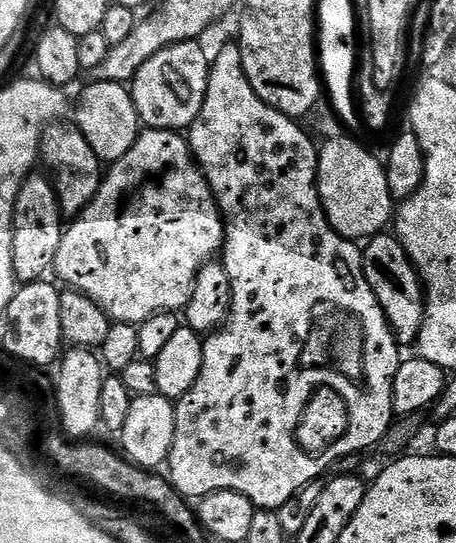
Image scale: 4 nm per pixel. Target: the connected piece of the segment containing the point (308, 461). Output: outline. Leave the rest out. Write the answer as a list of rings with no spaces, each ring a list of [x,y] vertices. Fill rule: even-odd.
[[[238,45],[221,47],[216,54],[213,54],[209,65],[211,71],[207,81],[205,100],[201,104],[201,112],[197,120],[193,120],[193,124],[189,127],[189,145],[191,153],[195,155],[195,160],[199,163],[200,170],[207,177],[211,191],[215,194],[215,202],[218,203],[219,210],[223,214],[225,229],[221,261],[225,272],[229,272],[231,281],[231,311],[227,321],[203,343],[203,363],[201,376],[197,376],[197,384],[193,384],[191,391],[175,402],[175,439],[165,466],[166,469],[171,469],[171,474],[169,473],[171,485],[187,500],[202,500],[217,492],[237,492],[249,499],[260,510],[278,511],[279,507],[284,506],[298,490],[318,483],[319,477],[338,458],[347,458],[358,450],[367,450],[370,446],[378,447],[382,443],[383,437],[393,423],[393,380],[397,376],[397,368],[401,361],[401,355],[399,355],[401,346],[394,330],[387,322],[385,312],[373,288],[369,288],[369,280],[365,280],[362,249],[352,239],[342,238],[325,216],[319,195],[319,151],[316,143],[311,143],[310,136],[299,127],[302,125],[296,119],[271,107],[257,96],[257,92],[253,92],[253,84],[249,84],[245,76],[245,68],[241,64],[241,52]],[[349,310],[355,310],[357,314],[363,315],[363,322],[369,334],[367,380],[365,380],[363,368],[359,368],[361,370],[359,376],[347,374],[333,354],[329,354],[321,362],[305,362],[305,352],[307,352],[313,332],[327,320],[338,319],[339,324],[347,324],[344,318],[349,315]]]

